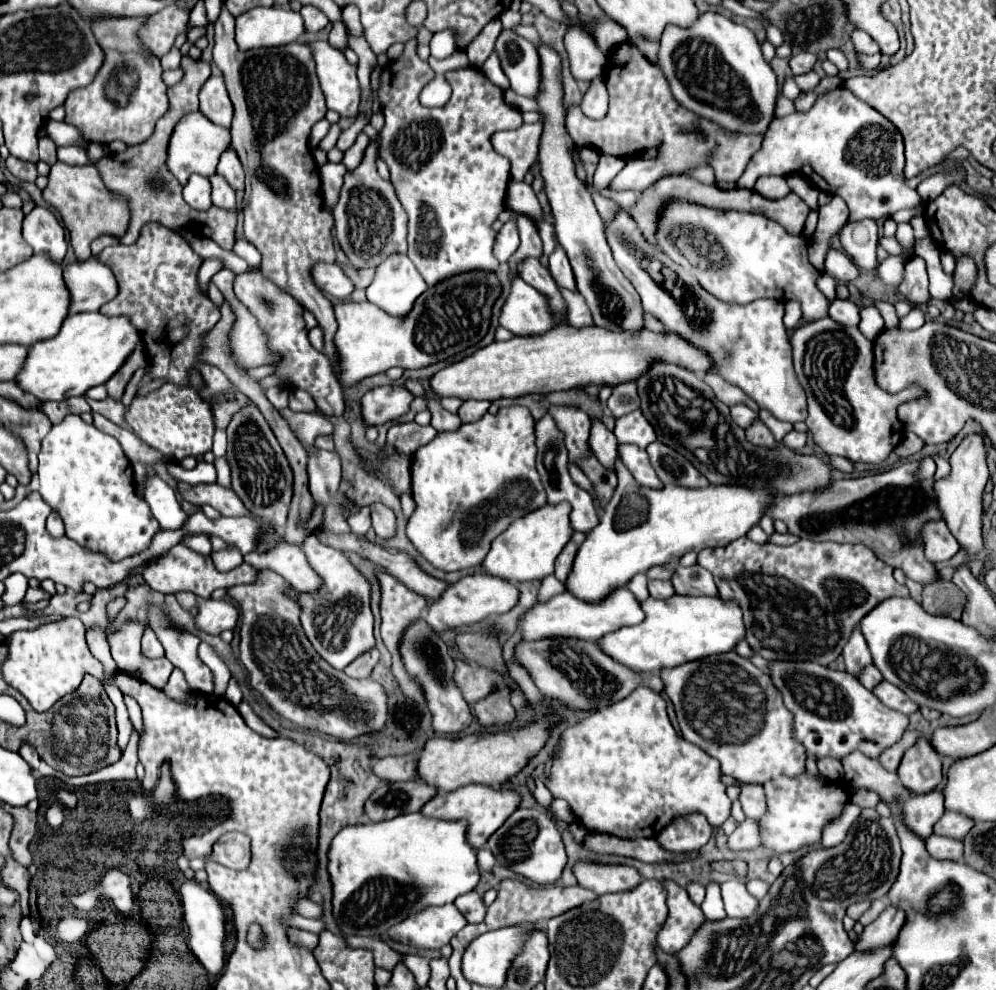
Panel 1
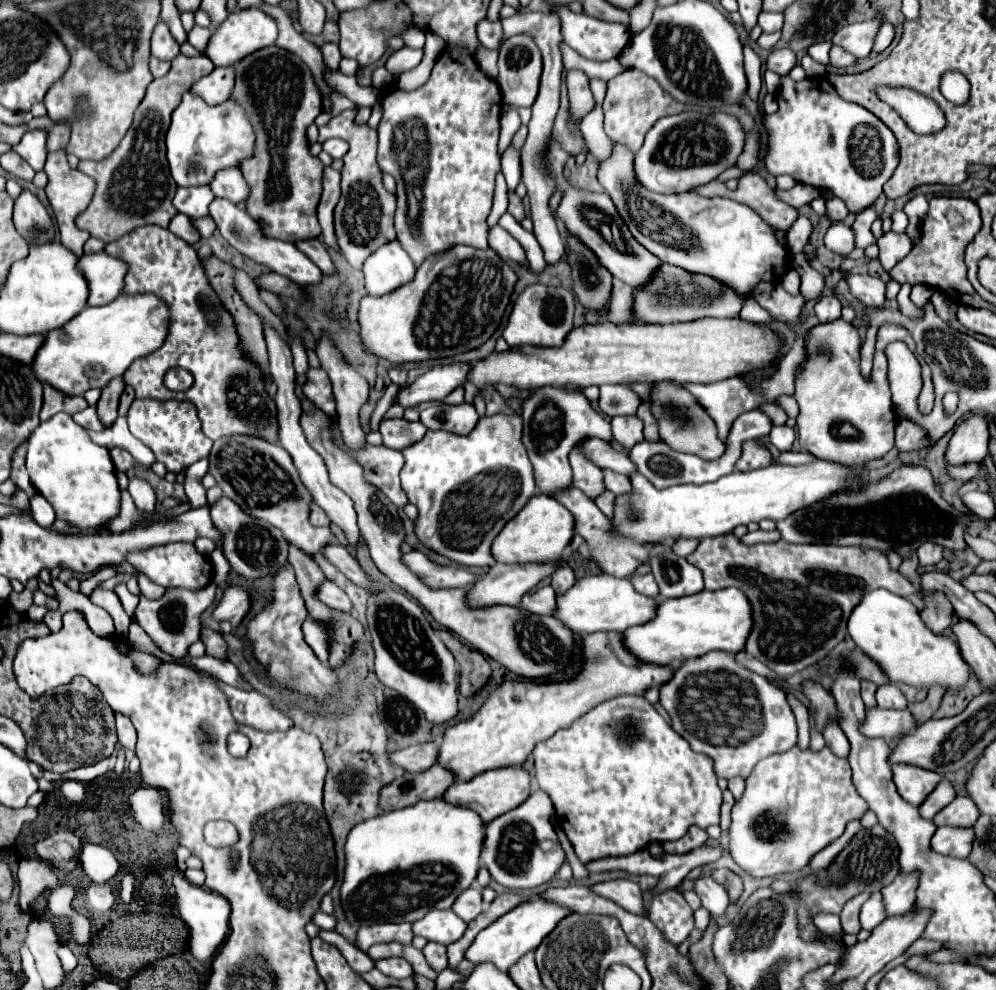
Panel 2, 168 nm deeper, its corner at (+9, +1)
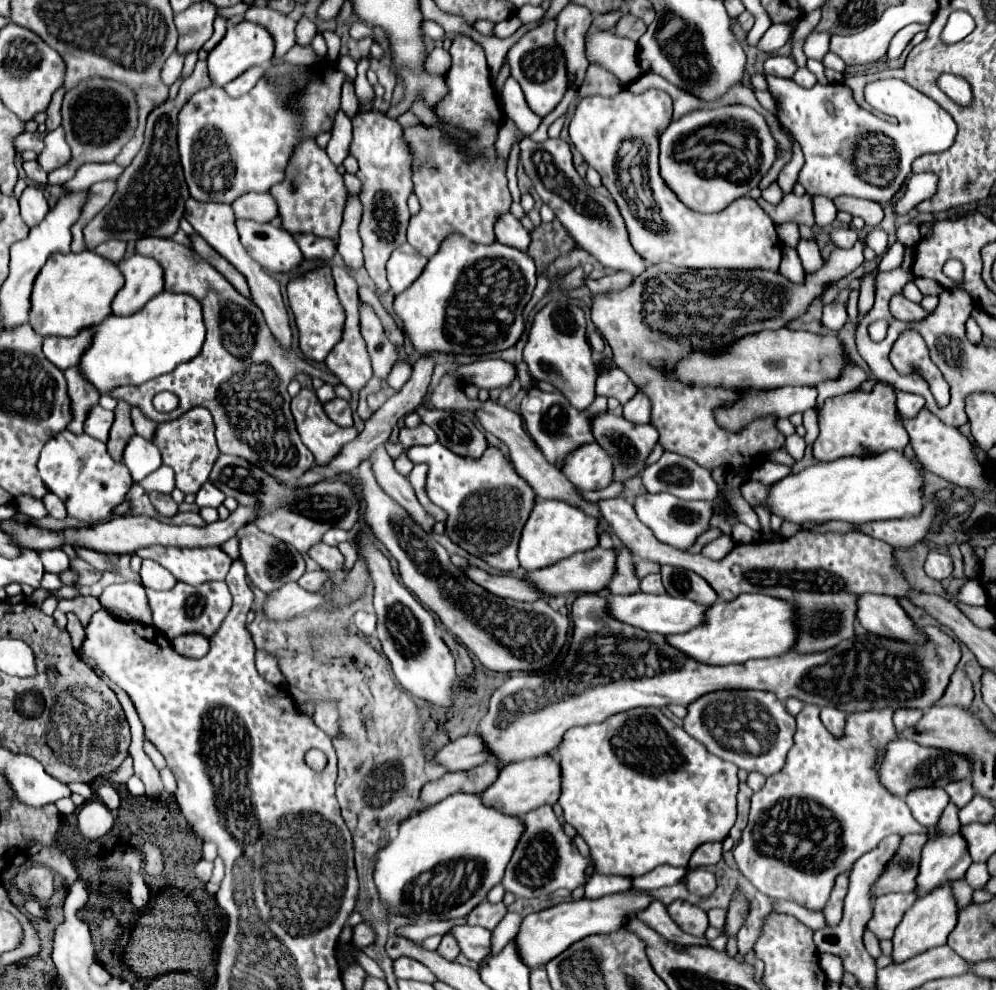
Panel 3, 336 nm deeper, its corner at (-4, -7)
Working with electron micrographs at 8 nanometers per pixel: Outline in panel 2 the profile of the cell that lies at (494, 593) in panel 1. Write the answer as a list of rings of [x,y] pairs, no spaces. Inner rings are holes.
[[[560,562],[548,564],[494,564],[468,592],[472,608],[508,604],[518,606],[522,596],[536,588],[544,578],[550,578]]]

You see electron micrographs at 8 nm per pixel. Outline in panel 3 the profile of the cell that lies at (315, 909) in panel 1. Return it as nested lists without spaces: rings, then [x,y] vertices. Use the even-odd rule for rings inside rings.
[[[365,922],[353,926],[353,938],[351,938],[351,942],[353,942],[357,948],[363,950],[363,948],[369,946],[373,940],[375,940],[375,932],[373,932]]]

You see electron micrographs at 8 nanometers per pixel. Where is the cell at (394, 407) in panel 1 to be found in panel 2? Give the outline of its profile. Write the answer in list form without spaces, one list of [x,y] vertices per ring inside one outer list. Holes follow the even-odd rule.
[[[462,362],[448,366],[434,366],[432,370],[422,374],[412,386],[398,392],[398,404],[408,408],[428,400],[442,402],[444,396],[448,396],[448,392],[466,384],[470,370],[472,364],[462,364]]]

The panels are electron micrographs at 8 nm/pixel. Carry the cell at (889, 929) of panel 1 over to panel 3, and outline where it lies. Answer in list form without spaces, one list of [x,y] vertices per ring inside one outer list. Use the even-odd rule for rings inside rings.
[[[959,832],[953,836],[931,834],[929,842],[923,846],[923,856],[919,864],[919,876],[915,888],[917,898],[933,892],[945,882],[963,878],[969,866],[971,856]]]

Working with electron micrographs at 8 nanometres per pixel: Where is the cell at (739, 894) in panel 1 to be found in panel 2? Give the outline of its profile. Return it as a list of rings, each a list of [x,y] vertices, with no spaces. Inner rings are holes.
[[[700,876],[694,880],[694,890],[702,898],[702,906],[712,916],[724,914],[724,910],[728,906],[728,894],[718,882],[714,882],[710,876]]]

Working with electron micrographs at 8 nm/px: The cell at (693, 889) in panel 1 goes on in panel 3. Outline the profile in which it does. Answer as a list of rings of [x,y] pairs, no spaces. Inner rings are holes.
[[[711,908],[707,914],[709,914],[709,924],[723,930],[723,926],[725,926],[725,910],[723,908]]]

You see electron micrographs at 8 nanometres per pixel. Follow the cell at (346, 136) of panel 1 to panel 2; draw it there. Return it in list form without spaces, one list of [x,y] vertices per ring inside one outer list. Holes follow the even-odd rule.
[[[336,138],[326,140],[322,146],[324,146],[324,150],[326,150],[332,158],[342,158],[342,156],[348,152],[348,144],[346,144],[344,140],[336,140]]]

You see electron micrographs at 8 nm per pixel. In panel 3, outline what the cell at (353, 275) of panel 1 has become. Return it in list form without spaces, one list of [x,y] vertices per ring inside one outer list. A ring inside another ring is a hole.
[[[297,234],[295,236],[303,256],[307,260],[321,260],[321,262],[331,262],[333,252],[335,252],[335,244],[329,238],[317,238],[313,234]]]

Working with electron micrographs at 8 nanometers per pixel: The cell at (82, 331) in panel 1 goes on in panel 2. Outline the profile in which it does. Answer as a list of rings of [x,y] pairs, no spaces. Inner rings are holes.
[[[122,294],[106,306],[84,308],[66,326],[48,332],[44,346],[34,360],[34,374],[64,394],[84,394],[90,388],[104,388],[112,378],[122,376],[130,364],[156,352],[168,336],[170,310],[154,294]]]

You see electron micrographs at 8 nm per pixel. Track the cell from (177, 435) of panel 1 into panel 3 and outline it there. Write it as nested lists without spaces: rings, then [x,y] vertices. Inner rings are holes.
[[[201,406],[187,410],[183,416],[175,418],[175,420],[157,424],[151,442],[159,448],[159,452],[163,456],[163,464],[173,468],[177,488],[183,494],[189,494],[189,492],[197,494],[197,490],[209,480],[213,464],[221,456],[217,440],[215,440],[215,424],[213,424],[211,412]]]

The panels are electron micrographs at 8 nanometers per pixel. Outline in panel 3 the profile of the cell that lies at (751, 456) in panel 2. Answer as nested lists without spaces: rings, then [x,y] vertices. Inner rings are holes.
[[[745,480],[741,486],[741,496],[753,506],[753,504],[761,504],[761,500],[765,500],[765,492],[767,492],[767,486],[759,480]]]

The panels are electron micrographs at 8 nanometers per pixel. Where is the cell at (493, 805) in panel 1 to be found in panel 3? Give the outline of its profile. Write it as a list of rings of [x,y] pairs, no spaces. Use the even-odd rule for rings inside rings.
[[[539,756],[537,760],[523,760],[521,764],[509,764],[503,768],[493,786],[481,792],[481,802],[489,808],[501,810],[507,816],[523,816],[525,812],[539,808],[543,804],[555,804],[561,796],[561,776],[559,776],[557,760],[551,756]]]

